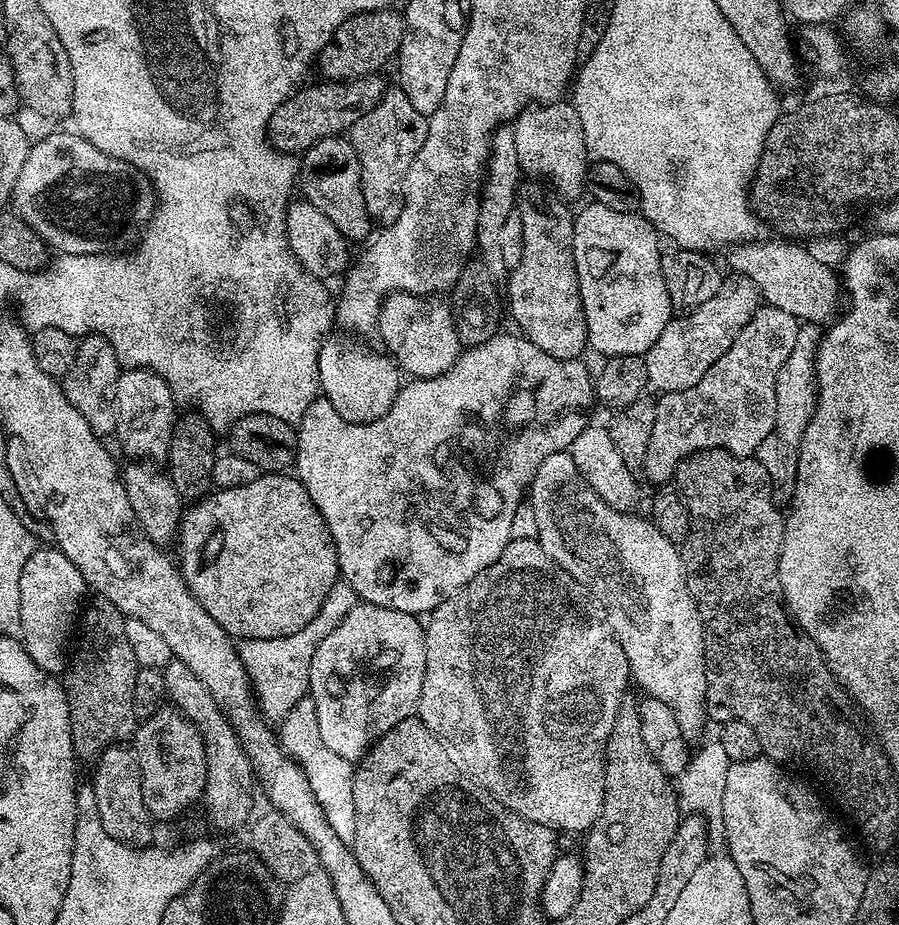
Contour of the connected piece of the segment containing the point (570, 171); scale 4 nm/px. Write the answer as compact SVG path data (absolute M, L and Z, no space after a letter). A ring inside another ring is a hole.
M549 102L532 106L514 122L517 144L517 162L521 173L541 176L552 184L557 197L573 202L585 195L590 171L590 153L582 130L582 122L576 113L575 103Z

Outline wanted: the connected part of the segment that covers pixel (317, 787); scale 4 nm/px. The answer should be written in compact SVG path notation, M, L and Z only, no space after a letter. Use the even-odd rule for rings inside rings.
M310 698L299 700L294 710L286 718L283 725L282 744L285 749L298 761L305 775L308 776L309 784L312 787L314 798L317 799L326 821L334 828L338 838L347 842L356 839L356 810L354 808L354 780L356 774L353 761L346 758L338 758L334 750L322 742L318 730L318 714L316 704ZM288 724L288 725L287 725Z

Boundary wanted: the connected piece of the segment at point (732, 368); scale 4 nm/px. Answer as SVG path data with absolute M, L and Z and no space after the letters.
M771 306L763 307L734 338L734 346L718 360L714 367L694 386L681 392L665 392L655 401L656 421L650 434L650 446L642 469L656 484L664 484L677 475L680 464L697 452L710 448L722 448L736 456L751 456L759 453L766 438L776 429L778 414L778 374L790 358L794 344L798 342L801 321L786 314L786 310Z

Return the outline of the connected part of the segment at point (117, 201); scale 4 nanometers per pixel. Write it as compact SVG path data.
M54 132L31 145L15 188L15 213L59 253L74 256L114 255L120 260L140 256L151 234L159 226L160 215L166 214L166 194L160 192L158 177L152 176L152 171L144 168L143 162L136 168L124 160L106 155L80 133L72 132Z

